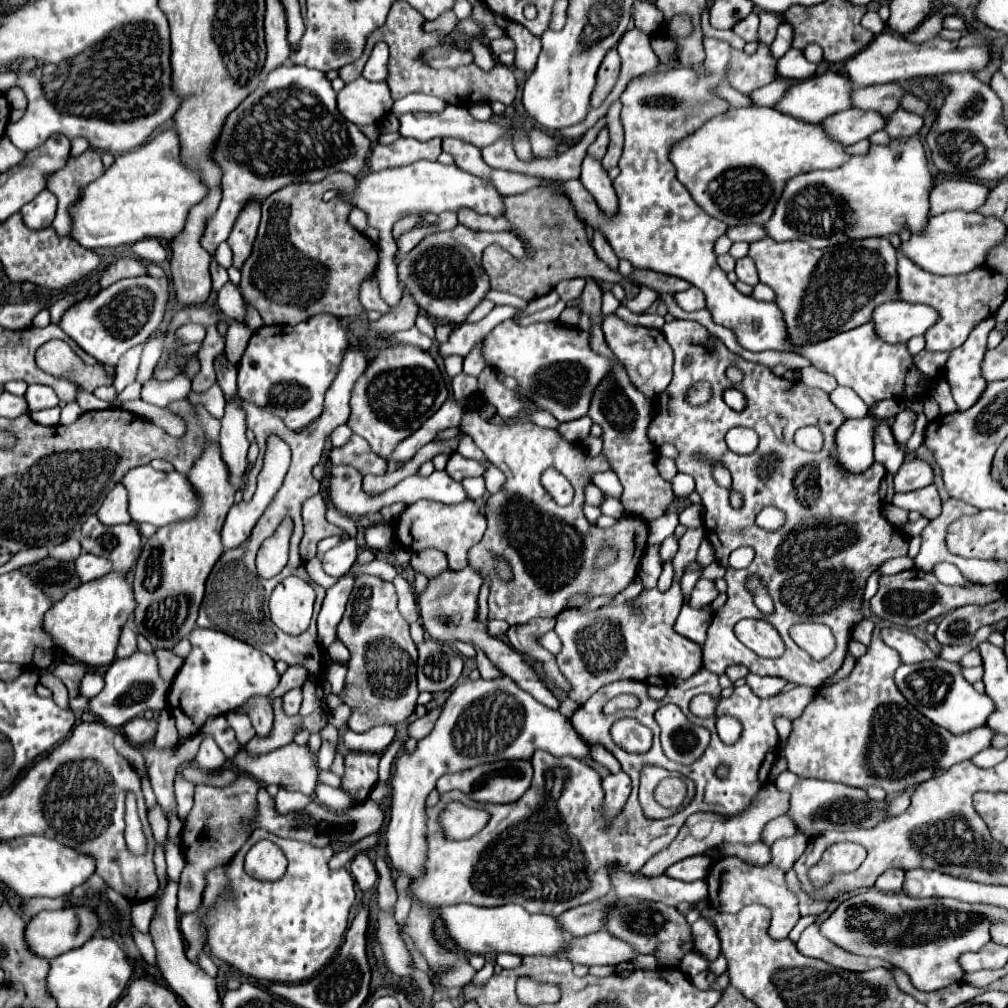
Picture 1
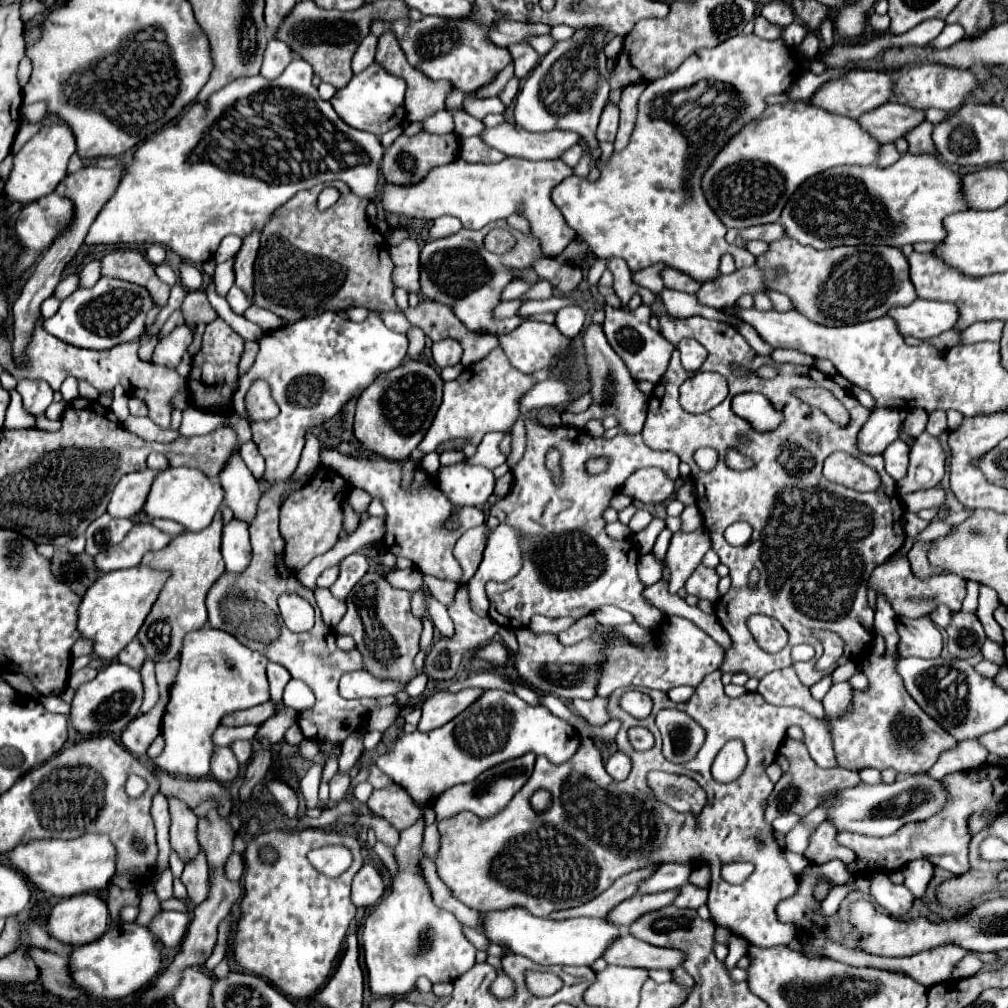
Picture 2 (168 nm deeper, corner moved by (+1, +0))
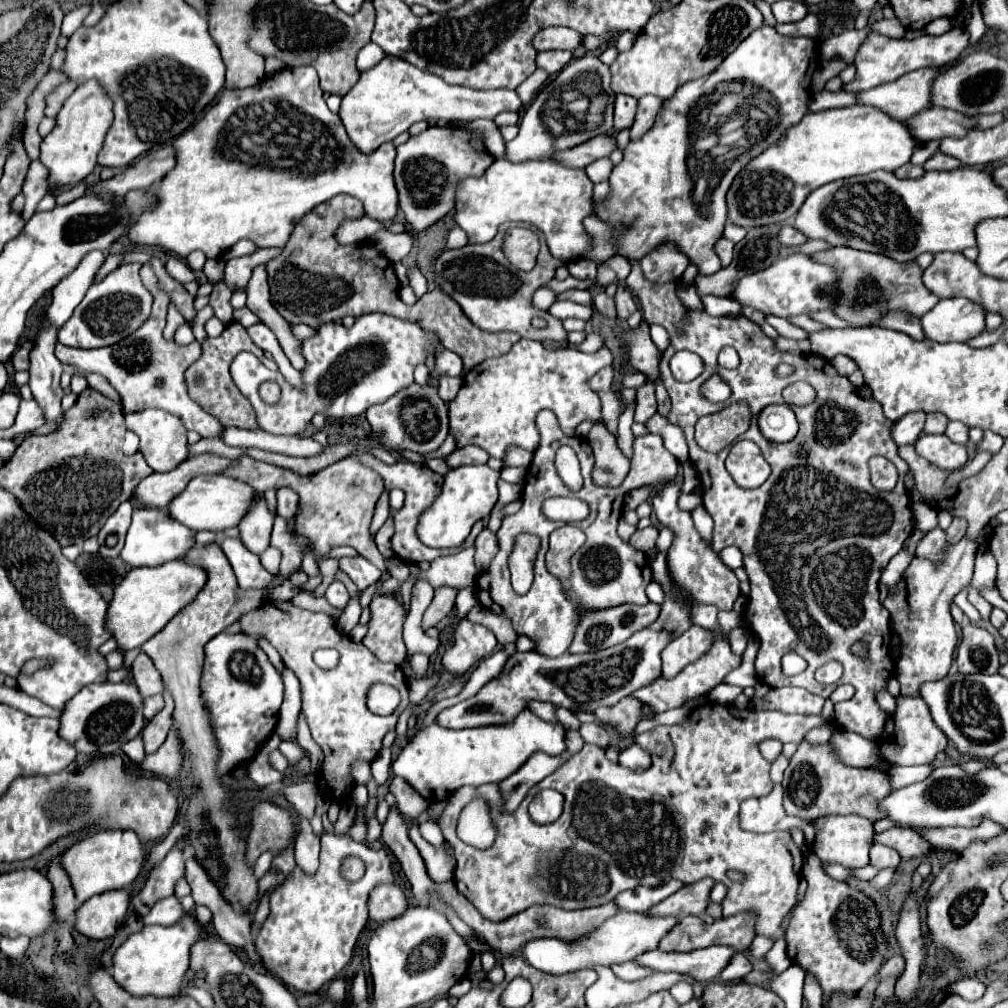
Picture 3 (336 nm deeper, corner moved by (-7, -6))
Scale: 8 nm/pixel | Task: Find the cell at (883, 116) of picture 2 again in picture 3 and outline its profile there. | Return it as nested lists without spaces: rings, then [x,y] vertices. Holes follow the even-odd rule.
[[[937,106],[913,116],[907,122],[907,126],[913,130],[913,136],[917,136],[917,140],[921,142],[941,140],[947,136],[957,138],[977,128],[973,116],[965,116],[961,112],[953,112],[953,110],[945,110]]]

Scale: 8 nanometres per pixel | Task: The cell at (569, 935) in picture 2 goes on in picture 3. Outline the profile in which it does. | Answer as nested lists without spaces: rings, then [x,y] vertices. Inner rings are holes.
[[[619,912],[613,918],[609,918],[603,926],[599,926],[595,932],[585,936],[583,940],[577,940],[575,944],[557,940],[557,938],[543,938],[527,942],[523,948],[523,958],[535,966],[541,972],[547,974],[567,974],[583,968],[593,968],[597,964],[619,964],[627,960],[635,960],[637,956],[655,950],[659,940],[679,924],[679,918],[675,916],[649,916],[649,914],[631,914],[631,912]]]

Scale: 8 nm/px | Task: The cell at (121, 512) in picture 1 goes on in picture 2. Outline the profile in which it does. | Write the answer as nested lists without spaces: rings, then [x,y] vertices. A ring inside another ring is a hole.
[[[143,470],[143,472],[133,472],[133,474],[125,474],[115,490],[113,490],[113,498],[107,506],[107,512],[115,518],[133,518],[145,504],[145,498],[149,494],[151,482],[155,478],[155,470]]]

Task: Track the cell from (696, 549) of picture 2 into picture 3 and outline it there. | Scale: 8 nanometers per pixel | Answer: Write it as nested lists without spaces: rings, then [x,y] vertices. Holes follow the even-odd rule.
[[[697,506],[697,508],[693,510],[693,522],[695,522],[695,528],[697,528],[697,532],[701,534],[701,538],[711,540],[713,520],[711,520],[711,516],[705,512],[703,506]]]

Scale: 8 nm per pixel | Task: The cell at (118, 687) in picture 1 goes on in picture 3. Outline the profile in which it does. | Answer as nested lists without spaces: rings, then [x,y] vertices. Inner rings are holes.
[[[105,682],[81,688],[81,692],[77,692],[69,700],[69,704],[65,704],[59,718],[59,736],[63,740],[69,740],[69,744],[73,744],[77,752],[101,758],[119,752],[125,742],[129,742],[143,730],[143,726],[143,698],[137,686],[131,682]]]

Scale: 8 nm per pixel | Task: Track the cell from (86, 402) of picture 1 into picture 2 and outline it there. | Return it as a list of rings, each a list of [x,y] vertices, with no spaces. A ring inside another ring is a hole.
[[[65,378],[61,384],[61,394],[65,402],[73,402],[73,398],[79,398],[79,382],[77,378]]]

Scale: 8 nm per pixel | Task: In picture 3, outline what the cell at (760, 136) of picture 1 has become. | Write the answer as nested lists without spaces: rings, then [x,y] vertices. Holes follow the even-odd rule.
[[[853,104],[847,108],[811,112],[797,126],[789,128],[781,142],[771,144],[741,170],[727,192],[729,218],[743,228],[791,220],[815,188],[875,170],[893,172],[911,160],[915,146],[917,138],[905,122],[893,120],[873,106]]]

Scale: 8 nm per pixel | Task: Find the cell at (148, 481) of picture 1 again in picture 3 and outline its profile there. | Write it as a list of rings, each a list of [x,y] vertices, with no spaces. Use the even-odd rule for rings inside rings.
[[[201,474],[189,482],[189,486],[169,504],[169,512],[175,520],[181,524],[193,528],[193,530],[211,530],[211,532],[223,532],[227,528],[233,528],[239,524],[241,518],[249,512],[249,508],[255,504],[257,490],[245,482],[233,480],[223,474]]]

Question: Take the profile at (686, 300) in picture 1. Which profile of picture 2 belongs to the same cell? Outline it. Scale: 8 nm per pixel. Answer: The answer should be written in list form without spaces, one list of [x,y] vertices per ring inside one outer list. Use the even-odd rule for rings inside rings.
[[[749,266],[743,270],[735,270],[729,276],[721,276],[717,282],[703,284],[695,294],[699,304],[723,310],[739,300],[741,294],[755,294],[767,290],[763,274],[757,266]]]

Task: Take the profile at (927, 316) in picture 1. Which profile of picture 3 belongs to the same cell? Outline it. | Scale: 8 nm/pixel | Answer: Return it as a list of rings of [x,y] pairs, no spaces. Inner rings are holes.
[[[945,298],[921,318],[925,336],[935,342],[967,342],[985,330],[985,310],[981,304],[967,298]]]

